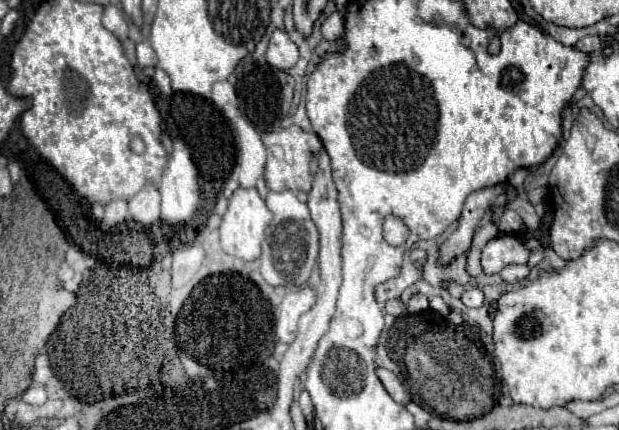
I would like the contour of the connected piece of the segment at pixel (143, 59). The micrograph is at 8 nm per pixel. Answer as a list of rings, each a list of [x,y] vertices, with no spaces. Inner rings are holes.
[[[139,43],[137,45],[137,63],[141,67],[155,67],[157,65],[157,57],[155,57],[155,51],[151,49],[149,43]]]

